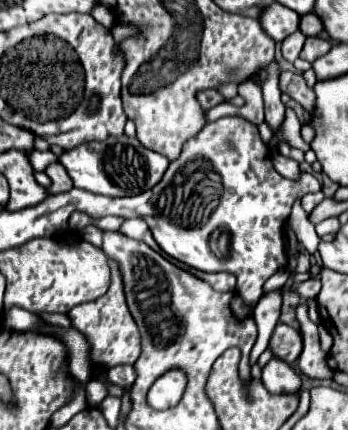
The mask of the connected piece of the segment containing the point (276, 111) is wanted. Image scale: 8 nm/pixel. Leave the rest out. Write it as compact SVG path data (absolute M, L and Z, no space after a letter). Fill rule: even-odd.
M270 64L268 80L262 84L262 94L264 94L264 108L266 108L266 124L270 126L273 133L276 133L284 122L284 104L280 102L280 88L278 88L278 64Z

